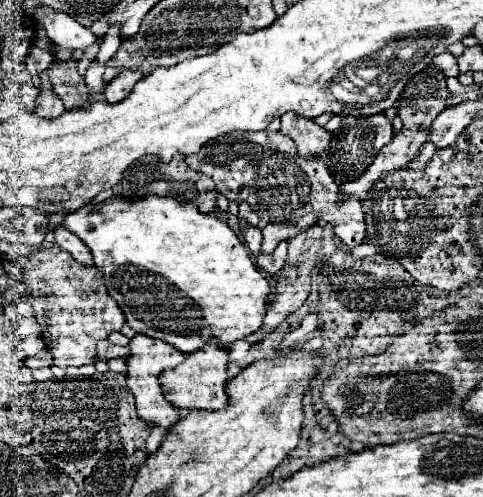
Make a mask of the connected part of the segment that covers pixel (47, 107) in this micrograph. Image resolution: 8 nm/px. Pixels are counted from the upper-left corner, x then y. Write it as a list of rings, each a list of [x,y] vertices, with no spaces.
[[[41,91],[37,95],[37,105],[35,105],[35,113],[39,117],[45,119],[55,119],[65,111],[65,107],[61,105],[61,99],[53,93],[53,91]]]

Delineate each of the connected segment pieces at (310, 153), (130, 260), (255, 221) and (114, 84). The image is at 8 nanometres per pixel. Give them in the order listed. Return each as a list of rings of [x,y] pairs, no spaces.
[[[297,113],[281,115],[281,133],[289,135],[295,141],[297,153],[305,159],[325,157],[325,149],[329,149],[333,133],[315,121],[305,121],[305,117],[297,117]]]
[[[157,195],[141,201],[111,197],[101,205],[85,205],[75,213],[67,213],[61,225],[91,249],[97,269],[105,275],[109,295],[123,309],[127,325],[141,335],[157,337],[183,353],[191,353],[211,339],[221,347],[229,347],[233,341],[251,335],[263,323],[271,295],[267,277],[251,261],[247,247],[235,231],[227,223],[199,213],[193,203],[179,203]]]
[[[245,201],[239,203],[238,217],[239,219],[245,219],[245,221],[253,227],[257,227],[259,224],[259,217],[257,217],[252,207],[249,207],[249,203],[245,203]]]
[[[123,71],[123,73],[117,75],[111,83],[107,83],[107,87],[105,87],[105,99],[107,99],[109,103],[123,101],[123,99],[131,93],[133,85],[135,85],[141,77],[143,77],[141,71]]]

